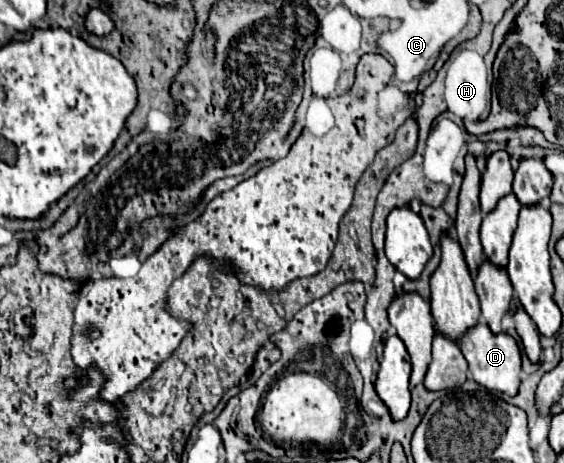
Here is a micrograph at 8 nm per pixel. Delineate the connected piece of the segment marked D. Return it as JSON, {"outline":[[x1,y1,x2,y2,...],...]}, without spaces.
{"outline":[[476,323,474,327,466,329,466,333,460,337,458,347,466,357,476,383,480,383,488,391,504,391,508,395,516,395,522,375,522,353,518,341,512,335,508,335,506,331,492,333,486,323]]}

